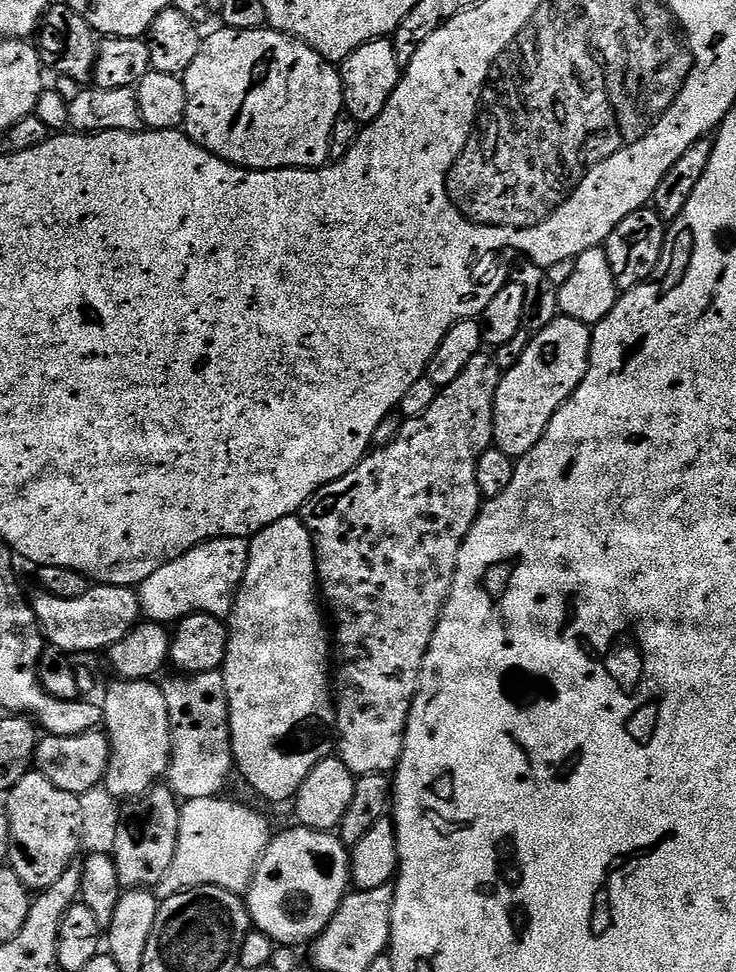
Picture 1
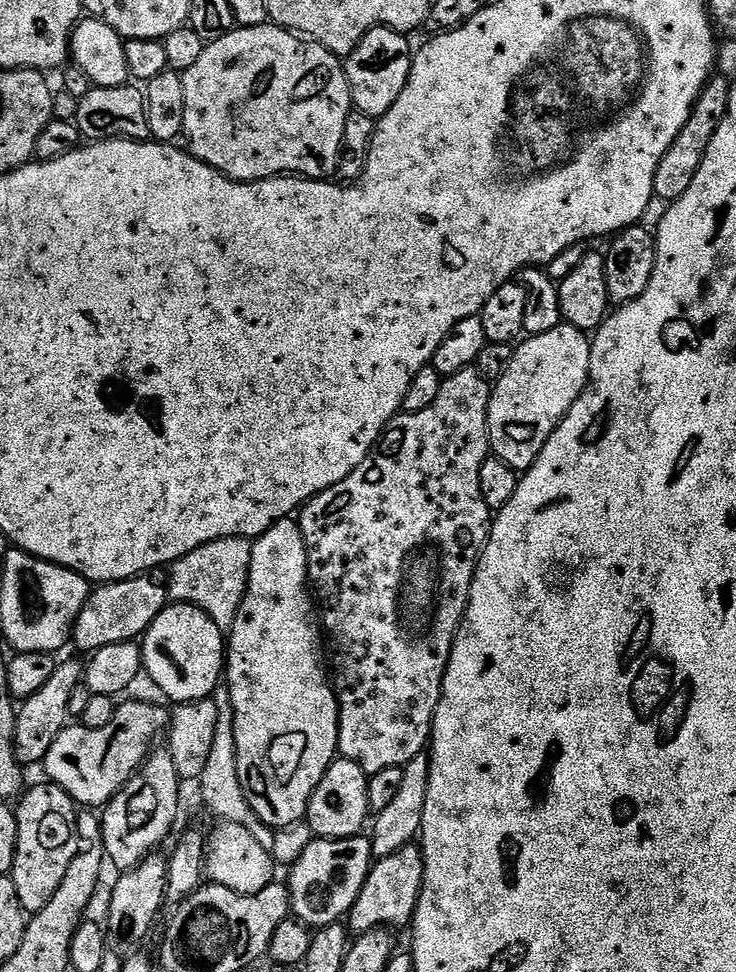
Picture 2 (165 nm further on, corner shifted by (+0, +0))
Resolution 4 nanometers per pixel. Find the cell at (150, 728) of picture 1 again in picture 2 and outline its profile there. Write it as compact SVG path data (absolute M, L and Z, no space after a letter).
M167 750L153 751L136 775L103 809L100 825L104 839L104 855L108 856L118 870L129 872L137 868L146 857L153 855L156 848L172 832L180 816L180 787L182 781L178 766Z

